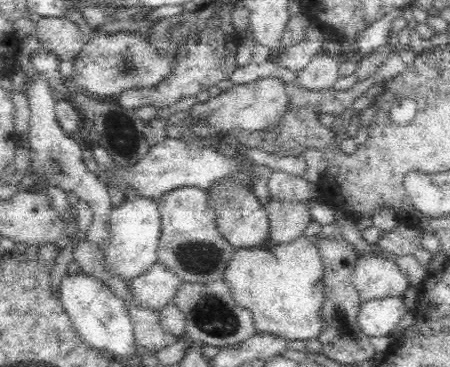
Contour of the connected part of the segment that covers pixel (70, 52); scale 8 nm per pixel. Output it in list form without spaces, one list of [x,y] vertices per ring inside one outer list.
[[[41,17],[35,22],[35,33],[38,35],[40,46],[60,60],[74,62],[85,43],[82,41],[82,33],[76,19]]]

